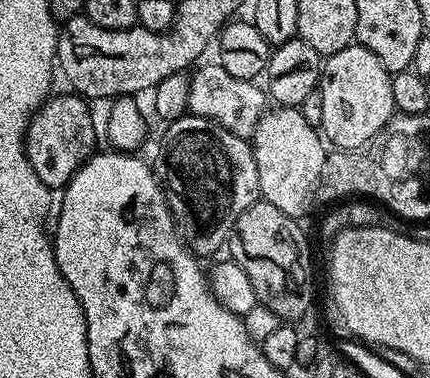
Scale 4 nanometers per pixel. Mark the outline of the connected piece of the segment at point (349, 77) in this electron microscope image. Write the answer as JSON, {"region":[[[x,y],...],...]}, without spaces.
{"region":[[[350,44],[339,52],[328,55],[324,59],[321,68],[321,84],[319,89],[323,96],[323,120],[319,127],[324,141],[330,147],[338,150],[350,150],[359,148],[359,144],[367,144],[375,132],[379,132],[395,114],[393,97],[391,96],[391,84],[393,79],[389,71],[383,68],[379,56],[371,52],[365,46]]]}

